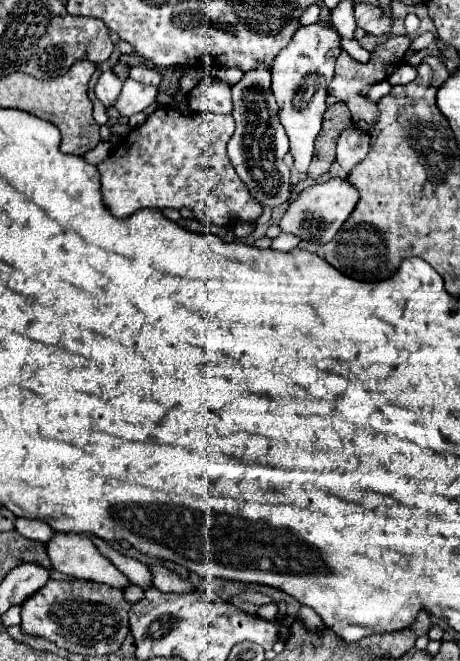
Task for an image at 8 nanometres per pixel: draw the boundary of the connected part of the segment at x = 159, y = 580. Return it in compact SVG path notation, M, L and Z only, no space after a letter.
M154 565L154 567L150 567L150 571L152 571L152 577L154 577L154 587L164 591L164 593L190 593L190 591L196 591L196 587L192 585L190 579L182 579L182 577L178 577L176 573L168 571L162 565Z

